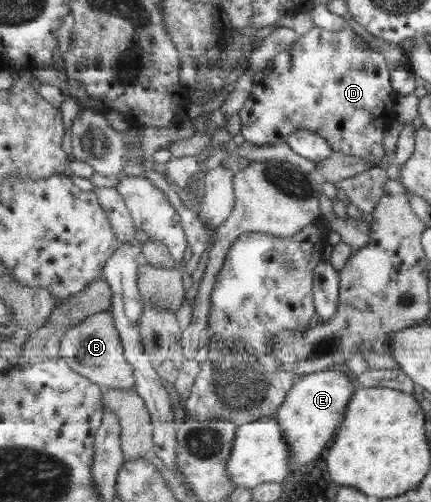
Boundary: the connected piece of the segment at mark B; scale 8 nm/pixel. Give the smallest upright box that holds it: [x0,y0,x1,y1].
[60,311,136,398]

